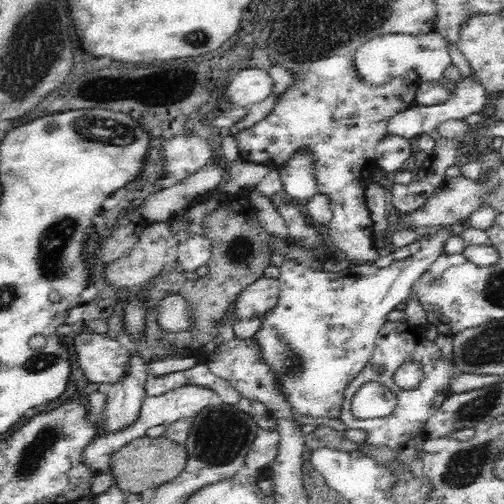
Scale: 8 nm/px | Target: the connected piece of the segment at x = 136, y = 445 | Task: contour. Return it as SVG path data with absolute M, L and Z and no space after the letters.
M166 436L138 438L128 444L122 451L114 454L113 464L108 467L118 477L118 488L130 494L140 494L148 488L156 488L175 479L187 466L188 450L185 444L180 444Z

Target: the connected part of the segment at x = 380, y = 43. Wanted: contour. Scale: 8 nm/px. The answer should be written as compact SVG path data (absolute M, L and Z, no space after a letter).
M436 31L424 36L408 36L407 34L382 34L364 42L354 52L354 67L362 84L368 86L384 86L408 70L416 70L419 80L440 80L446 68L453 65L448 50L449 42Z

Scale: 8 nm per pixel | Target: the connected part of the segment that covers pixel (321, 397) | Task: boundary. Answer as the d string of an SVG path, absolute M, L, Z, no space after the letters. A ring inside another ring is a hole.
M459 224L446 225L439 227L437 232L434 232L430 238L422 238L420 240L421 247L418 252L415 252L413 256L408 257L404 260L393 260L386 268L376 268L374 264L370 263L350 263L349 271L347 272L330 272L330 271L320 271L313 269L312 267L305 266L296 259L284 259L280 266L279 273L279 299L274 305L272 310L268 310L264 315L264 322L262 322L262 328L254 334L256 341L260 343L262 347L263 357L272 365L272 369L276 371L276 375L280 377L280 383L282 384L283 392L286 394L288 401L292 404L292 407L300 413L300 415L312 417L312 419L338 419L341 414L342 404L344 402L344 392L348 387L350 381L368 364L370 357L372 356L375 340L378 331L384 323L387 321L388 313L396 309L398 304L402 304L405 300L408 300L408 296L412 293L412 286L420 276L424 274L430 268L431 264L434 264L438 260L439 256L445 253L444 246L452 236L459 233L461 229Z

